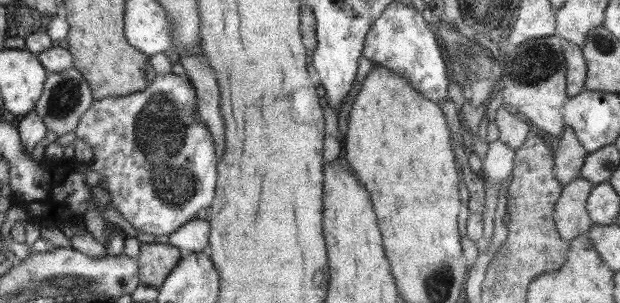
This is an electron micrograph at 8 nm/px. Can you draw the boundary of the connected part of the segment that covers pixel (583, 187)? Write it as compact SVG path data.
M582 177L565 186L564 194L560 197L561 203L556 203L557 231L561 231L565 239L586 235L595 225L587 208L588 197L593 189L595 185Z

